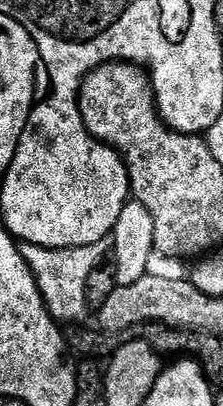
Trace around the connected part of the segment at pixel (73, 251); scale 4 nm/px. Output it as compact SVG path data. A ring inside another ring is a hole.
M19 244L21 258L29 266L35 285L43 295L47 310L57 322L79 320L87 312L87 283L95 272L95 267L103 260L103 244L81 246L80 248L42 248L32 244Z

